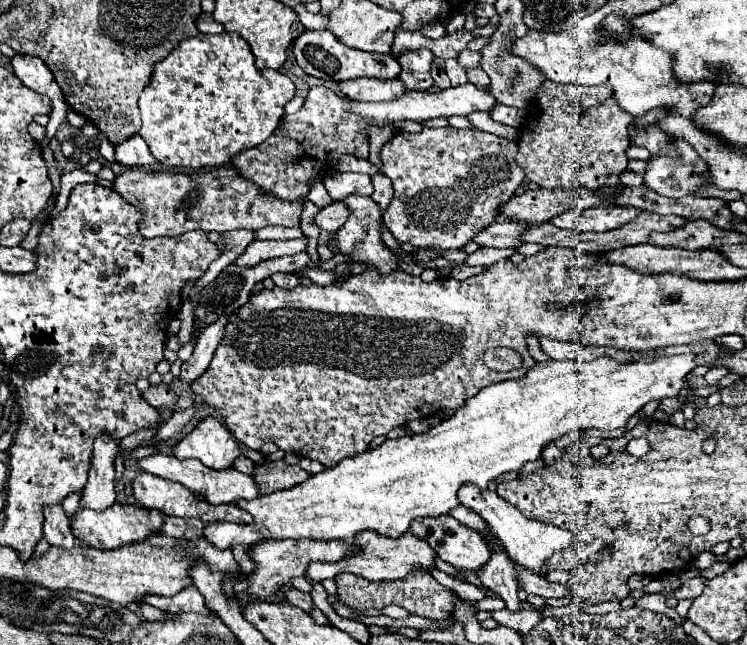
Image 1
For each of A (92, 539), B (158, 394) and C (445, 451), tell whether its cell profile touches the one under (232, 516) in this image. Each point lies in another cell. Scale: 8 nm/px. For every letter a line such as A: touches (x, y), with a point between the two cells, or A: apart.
A: touches (150, 508)
B: apart
C: touches (235, 522)

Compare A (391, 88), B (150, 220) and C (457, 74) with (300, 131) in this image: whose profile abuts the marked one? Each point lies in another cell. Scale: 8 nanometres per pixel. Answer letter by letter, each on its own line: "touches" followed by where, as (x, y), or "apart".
A: touches (375, 101)
B: touches (260, 188)
C: touches (459, 84)

